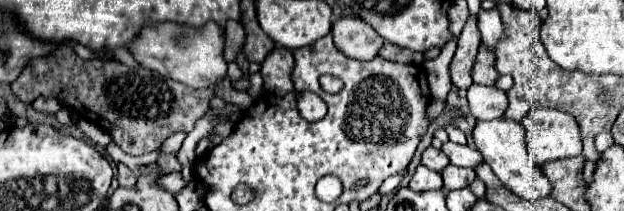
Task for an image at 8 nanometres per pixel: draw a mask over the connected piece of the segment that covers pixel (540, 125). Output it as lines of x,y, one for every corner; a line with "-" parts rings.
534,109
524,119
522,125
526,129
526,149
528,157
534,159
536,165
542,165
546,161
576,157
582,153
582,141
580,141
580,129
574,117
564,111
556,109

